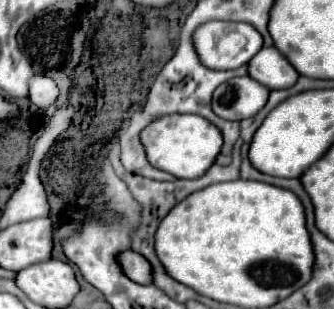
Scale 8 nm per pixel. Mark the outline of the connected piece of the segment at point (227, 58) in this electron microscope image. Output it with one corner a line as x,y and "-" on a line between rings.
209,20
193,32
193,48
203,66
211,70
235,70
245,66
263,48
263,38
251,24

